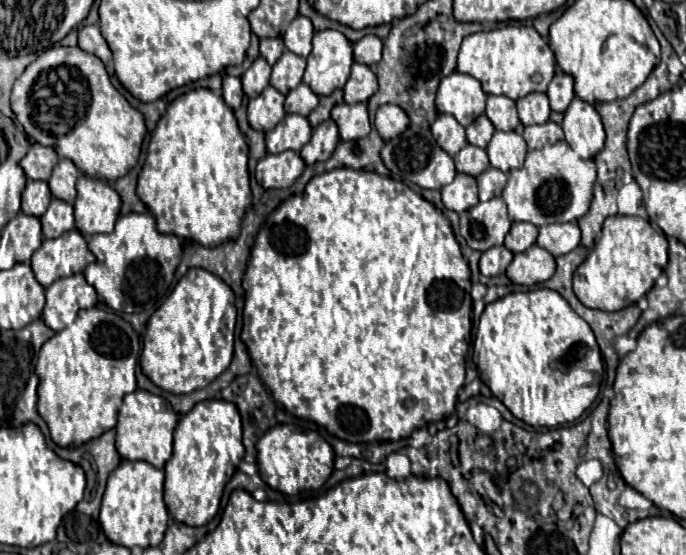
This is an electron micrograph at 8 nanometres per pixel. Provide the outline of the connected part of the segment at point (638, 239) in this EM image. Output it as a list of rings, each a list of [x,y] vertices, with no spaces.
[[[612,215],[604,221],[592,253],[574,273],[576,297],[592,309],[620,311],[644,297],[668,263],[666,235],[642,217]]]

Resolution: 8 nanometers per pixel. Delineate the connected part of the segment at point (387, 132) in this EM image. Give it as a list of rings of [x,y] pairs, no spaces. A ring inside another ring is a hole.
[[[384,105],[376,111],[376,119],[374,119],[374,125],[380,133],[380,137],[384,141],[400,135],[406,131],[408,127],[408,115],[404,113],[404,109],[396,107],[396,105]]]

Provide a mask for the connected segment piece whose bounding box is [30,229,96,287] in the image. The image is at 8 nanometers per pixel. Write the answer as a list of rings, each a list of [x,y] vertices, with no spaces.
[[[72,229],[58,239],[44,239],[32,255],[32,271],[42,287],[50,287],[56,279],[82,273],[96,257],[90,253],[84,237]]]

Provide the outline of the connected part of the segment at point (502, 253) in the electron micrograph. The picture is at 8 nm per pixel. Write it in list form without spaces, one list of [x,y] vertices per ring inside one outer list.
[[[492,247],[488,251],[482,253],[480,257],[480,273],[486,277],[494,277],[494,275],[502,275],[508,267],[508,263],[512,261],[512,251],[508,251],[506,247]]]

